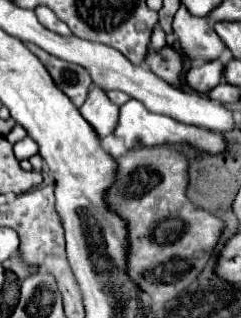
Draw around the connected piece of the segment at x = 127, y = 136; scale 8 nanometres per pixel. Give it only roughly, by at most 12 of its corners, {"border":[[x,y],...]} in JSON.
{"border":[[141,101],[121,105],[115,137],[125,149],[189,143],[225,151],[219,133],[151,113]]}

